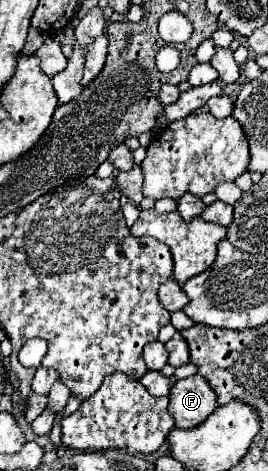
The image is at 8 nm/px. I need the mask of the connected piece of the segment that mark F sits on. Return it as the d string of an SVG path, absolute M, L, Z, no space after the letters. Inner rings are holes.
M199 374L177 380L171 388L169 400L169 414L173 414L177 428L195 428L217 408L213 388L209 388Z

